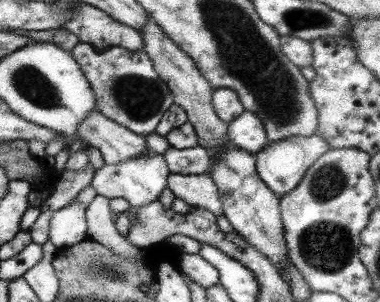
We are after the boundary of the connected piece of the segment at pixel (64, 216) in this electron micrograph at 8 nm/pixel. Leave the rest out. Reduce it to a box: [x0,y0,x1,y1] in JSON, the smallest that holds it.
[47,186,95,248]

